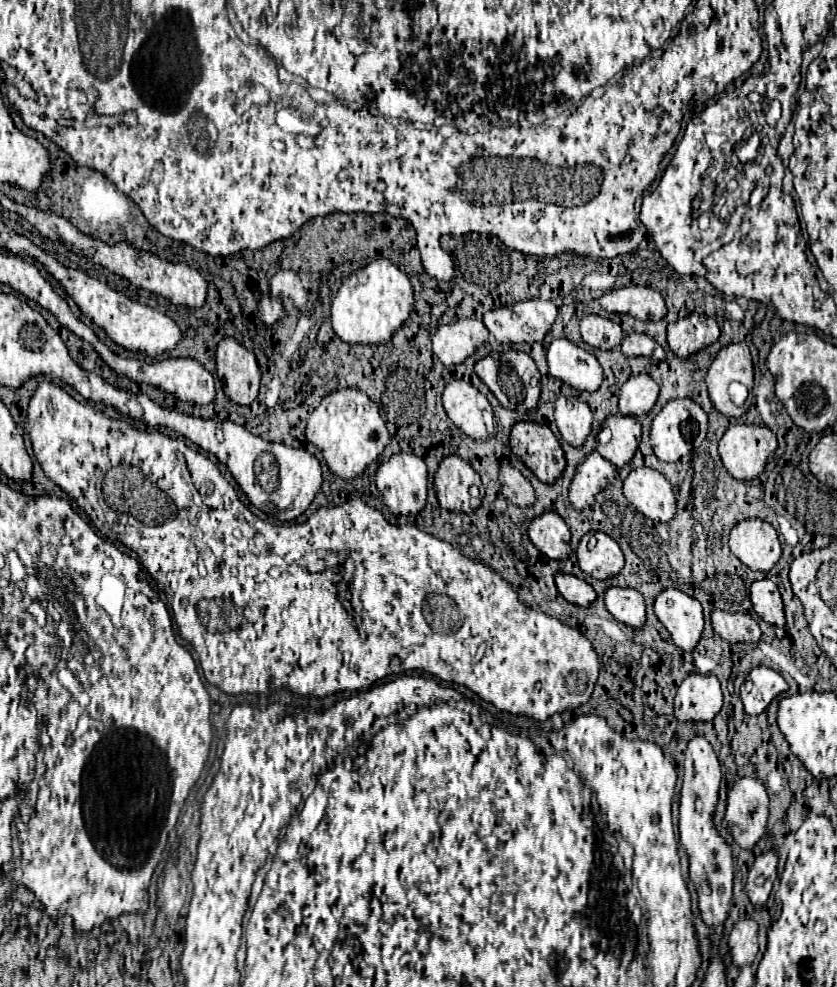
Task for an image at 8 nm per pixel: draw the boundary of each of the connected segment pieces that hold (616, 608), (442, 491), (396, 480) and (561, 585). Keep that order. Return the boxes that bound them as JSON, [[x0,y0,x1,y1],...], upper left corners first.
[[605,588,645,628],[435,456,481,512],[375,452,428,514],[555,572,597,606]]

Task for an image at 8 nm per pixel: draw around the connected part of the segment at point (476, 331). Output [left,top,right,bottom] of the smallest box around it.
[431,318,489,364]

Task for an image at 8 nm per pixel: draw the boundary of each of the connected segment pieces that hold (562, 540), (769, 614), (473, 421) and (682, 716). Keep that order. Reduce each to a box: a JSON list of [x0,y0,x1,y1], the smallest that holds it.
[[527,510,571,560],[751,578,785,626],[443,378,495,440],[675,674,723,720]]

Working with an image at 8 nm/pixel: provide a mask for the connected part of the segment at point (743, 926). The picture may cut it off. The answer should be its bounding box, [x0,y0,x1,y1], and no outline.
[727,918,759,968]

